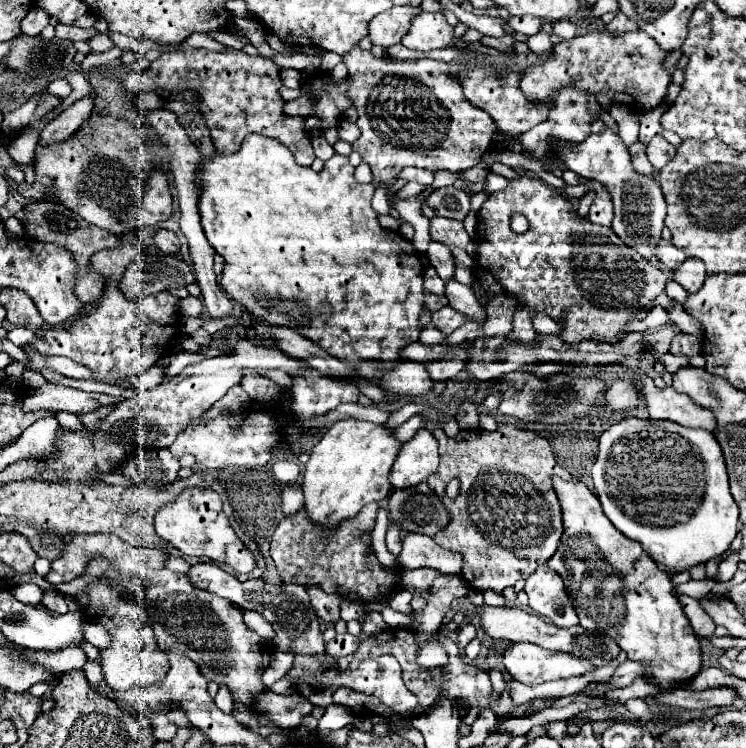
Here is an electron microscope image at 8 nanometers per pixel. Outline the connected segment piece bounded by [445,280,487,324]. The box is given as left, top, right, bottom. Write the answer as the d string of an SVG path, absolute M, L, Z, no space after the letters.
M447 280L447 284L445 284L445 296L447 296L451 308L467 314L475 322L483 324L487 320L487 316L485 316L481 304L477 302L471 286L463 286L457 280Z

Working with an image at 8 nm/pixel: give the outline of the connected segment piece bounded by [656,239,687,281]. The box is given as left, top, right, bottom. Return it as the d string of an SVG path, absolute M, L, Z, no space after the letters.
M661 239L657 245L657 254L659 260L664 264L660 268L661 272L667 276L667 280L673 280L674 272L680 266L687 256L683 250L679 250L671 241Z

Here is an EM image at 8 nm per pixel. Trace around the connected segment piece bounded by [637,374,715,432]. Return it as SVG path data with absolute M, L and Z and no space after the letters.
M641 374L637 388L641 388L641 400L649 410L649 418L655 420L671 420L687 428L703 428L715 430L715 416L711 410L705 410L691 402L689 396L675 392L671 386L657 388L651 376Z

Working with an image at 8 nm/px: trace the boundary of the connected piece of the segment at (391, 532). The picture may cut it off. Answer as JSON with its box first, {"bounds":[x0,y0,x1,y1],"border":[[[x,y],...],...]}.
{"bounds":[385,526,401,556],"border":[[[389,526],[385,540],[387,540],[389,552],[391,552],[393,556],[399,556],[399,554],[401,554],[401,534],[399,534],[399,530],[397,530],[395,526]]]}

